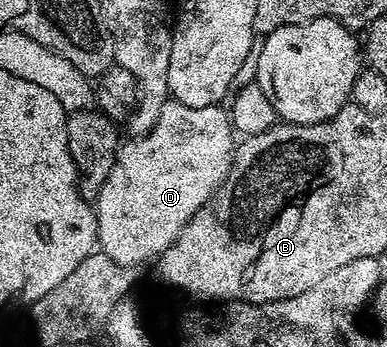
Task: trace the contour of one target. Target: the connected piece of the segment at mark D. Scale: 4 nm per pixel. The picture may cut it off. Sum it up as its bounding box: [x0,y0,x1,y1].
[94,101,234,267]

